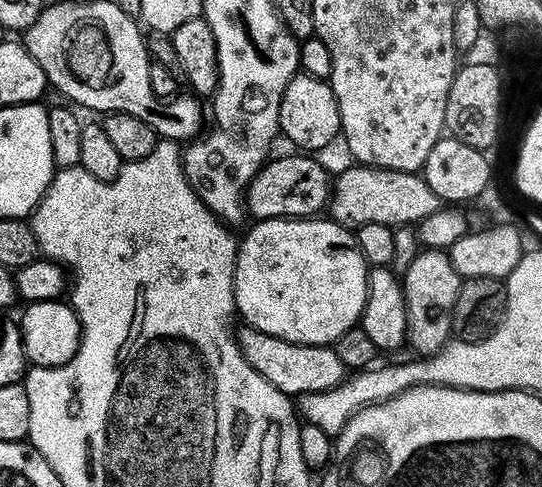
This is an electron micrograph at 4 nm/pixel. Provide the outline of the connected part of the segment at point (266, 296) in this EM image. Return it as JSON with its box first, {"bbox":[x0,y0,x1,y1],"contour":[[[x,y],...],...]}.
{"bbox":[235,216,369,346],"contour":[[[323,216],[310,218],[265,218],[254,223],[255,227],[248,232],[238,243],[235,251],[235,308],[238,317],[243,317],[248,327],[260,330],[269,336],[277,336],[281,340],[289,340],[297,344],[309,344],[310,346],[331,346],[335,344],[343,333],[360,325],[367,299],[367,275],[369,267],[363,253],[359,250],[359,244],[355,240],[354,233],[348,227],[338,226],[334,220],[328,220]]]}

